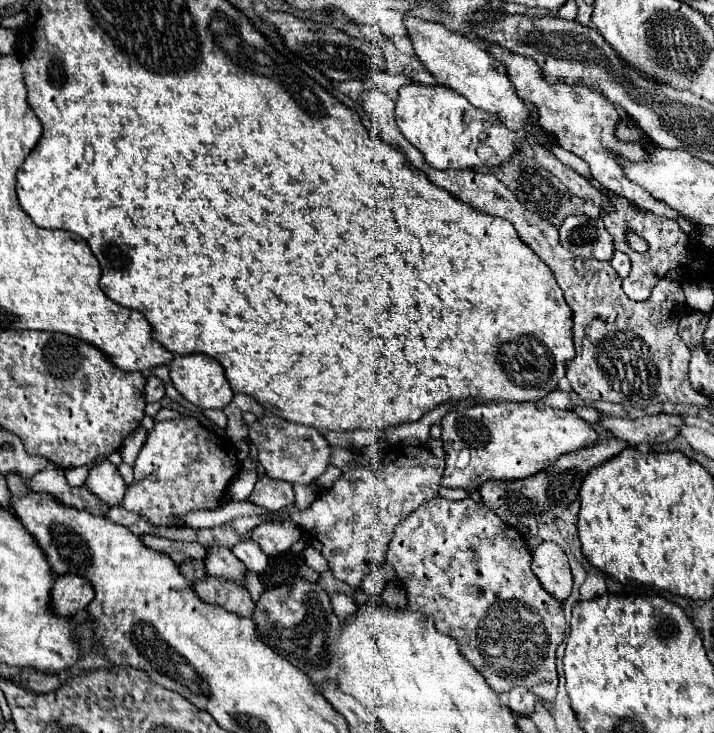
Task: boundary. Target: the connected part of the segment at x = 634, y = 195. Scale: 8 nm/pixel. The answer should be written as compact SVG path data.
M486 44L486 46L488 46L486 48L488 54L494 56L496 60L500 60L508 68L508 78L512 80L516 94L522 96L522 100L532 102L540 110L540 126L548 134L552 134L554 140L562 148L574 152L584 162L588 162L590 174L600 186L636 202L638 206L650 210L656 216L678 220L680 212L676 212L674 208L668 208L668 204L656 200L650 192L644 192L644 188L640 188L638 184L632 184L632 180L624 178L620 160L624 158L624 160L630 160L632 164L644 162L644 160L648 160L648 152L640 142L622 142L616 138L616 124L618 124L620 116L618 116L614 104L604 100L604 96L600 96L600 92L596 92L592 88L584 88L584 84L578 86L578 84L546 82L544 74L540 72L540 66L534 60L530 60L530 56L516 56L514 52L504 52L504 48L496 48L494 44Z

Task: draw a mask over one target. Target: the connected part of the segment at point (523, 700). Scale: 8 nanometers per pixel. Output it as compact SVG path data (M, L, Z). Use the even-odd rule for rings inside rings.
M510 692L510 708L516 714L530 716L540 700L532 692Z

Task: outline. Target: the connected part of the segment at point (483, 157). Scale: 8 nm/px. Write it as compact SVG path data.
M410 82L406 86L402 86L398 90L398 100L396 100L396 124L400 128L400 132L406 136L406 140L416 146L426 162L436 168L436 170L448 170L448 168L498 168L502 164L506 164L516 152L518 152L518 144L526 140L524 132L512 132L508 130L504 124L500 124L498 116L492 116L484 110L474 108L464 96L460 96L458 92L440 86L440 84L420 84L420 82Z

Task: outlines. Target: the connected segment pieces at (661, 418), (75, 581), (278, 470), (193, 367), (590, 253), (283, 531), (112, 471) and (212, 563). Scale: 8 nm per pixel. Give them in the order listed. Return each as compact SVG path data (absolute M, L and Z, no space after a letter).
M656 414L638 420L602 416L598 420L600 428L612 438L624 440L630 446L640 446L642 442L668 442L676 436L676 428L682 426L680 416Z
M62 574L52 588L52 610L60 616L70 616L84 610L94 598L94 588L78 574Z
M262 416L250 426L250 442L258 448L258 462L266 474L274 480L286 480L290 484L310 484L328 466L328 442L324 436L310 426L286 422L278 416Z
M190 354L176 356L170 362L170 378L174 388L200 408L226 408L234 396L224 368L210 356Z
M568 216L564 220L564 224L560 226L560 244L572 252L574 256L580 258L596 258L596 260L610 260L614 254L614 246L612 246L612 238L606 232L606 228L602 226L600 220L590 220L588 216Z
M266 522L254 528L252 540L260 544L264 554L276 556L282 552L288 552L294 542L300 540L300 530L294 524L280 524L280 522Z
M108 460L90 470L86 486L108 506L118 506L126 494L126 482L118 474L118 468Z
M206 546L208 554L204 556L206 572L212 576L224 576L228 580L244 584L244 564L224 546Z

